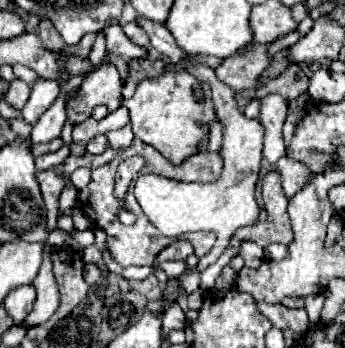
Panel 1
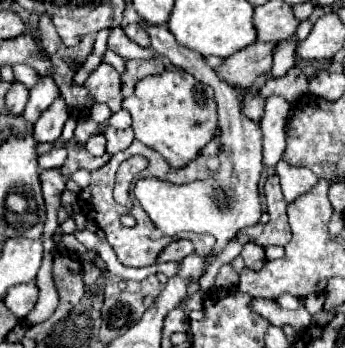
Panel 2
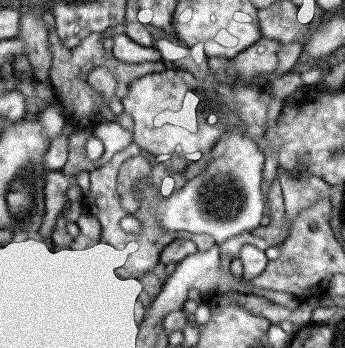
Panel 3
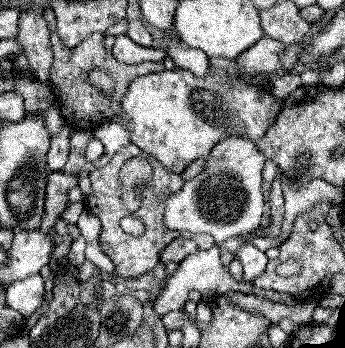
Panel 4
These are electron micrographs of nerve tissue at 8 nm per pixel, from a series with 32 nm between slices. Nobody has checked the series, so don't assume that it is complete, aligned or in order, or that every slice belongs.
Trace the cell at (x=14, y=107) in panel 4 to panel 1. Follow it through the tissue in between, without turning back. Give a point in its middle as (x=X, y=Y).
(x=18, y=95)

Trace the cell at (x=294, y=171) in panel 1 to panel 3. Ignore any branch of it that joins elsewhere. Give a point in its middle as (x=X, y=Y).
(x=298, y=193)

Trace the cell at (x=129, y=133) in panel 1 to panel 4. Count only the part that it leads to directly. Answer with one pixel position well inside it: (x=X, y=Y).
(x=114, y=136)

